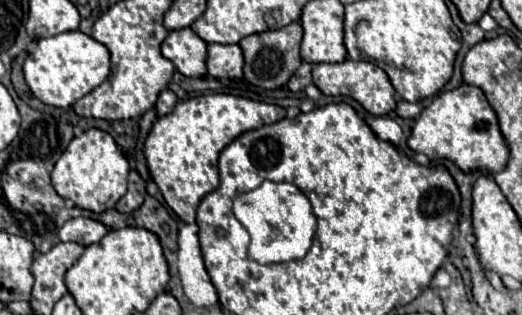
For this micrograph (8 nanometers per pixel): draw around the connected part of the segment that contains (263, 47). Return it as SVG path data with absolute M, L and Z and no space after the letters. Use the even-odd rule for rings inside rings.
M293 22L285 28L279 30L267 30L261 34L251 34L239 42L245 58L243 66L243 78L245 82L263 88L263 90L275 90L281 88L289 82L289 78L295 74L295 70L301 66L301 56L299 56L299 44L301 44L301 24ZM273 48L275 48L275 60L273 60Z

